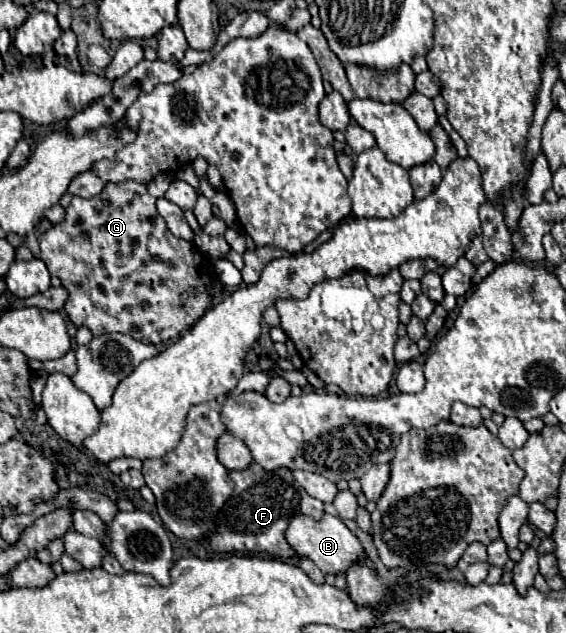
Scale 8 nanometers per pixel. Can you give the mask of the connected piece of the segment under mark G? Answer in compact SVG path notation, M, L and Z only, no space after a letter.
M125 181L125 185L107 185L103 189L101 195L91 197L91 199L81 199L81 197L73 197L71 205L67 207L67 217L63 223L53 225L51 231L47 231L41 237L41 259L45 261L47 269L51 275L61 279L61 285L69 291L69 299L65 303L65 313L67 317L75 323L75 327L87 327L95 337L103 335L103 333L127 333L133 339L141 341L141 343L167 343L169 339L175 339L181 335L181 331L189 329L209 307L211 307L211 295L209 295L209 285L213 283L213 273L211 273L211 261L209 261L209 281L203 281L203 255L201 251L191 245L185 239L173 237L173 233L169 233L169 229L165 229L165 221L161 221L161 215L157 213L155 207L155 197L151 197L145 189L145 185L137 183L137 181Z

